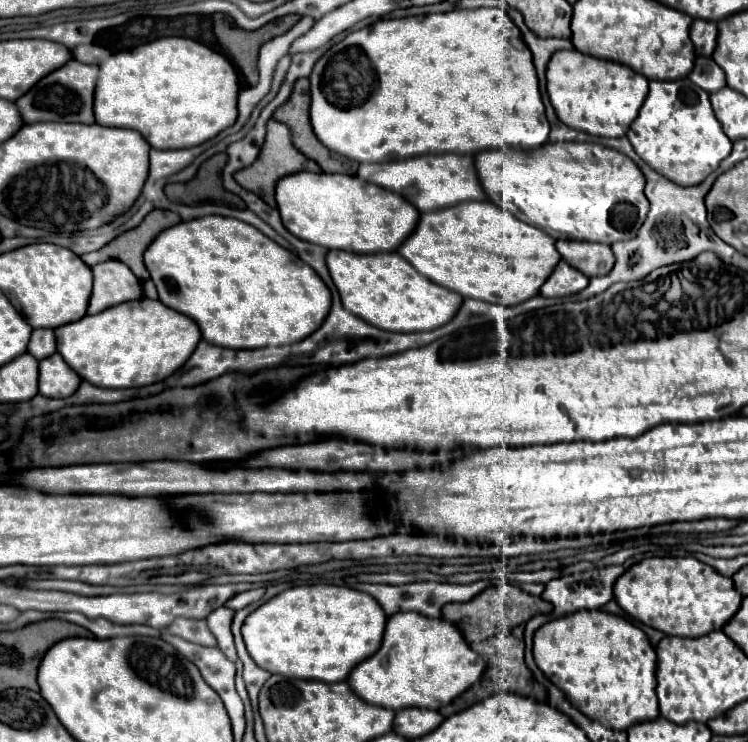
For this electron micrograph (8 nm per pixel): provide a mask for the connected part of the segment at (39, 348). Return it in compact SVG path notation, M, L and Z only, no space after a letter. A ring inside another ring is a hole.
M35 329L31 333L31 341L27 345L27 351L39 361L53 355L55 353L55 333L53 333L53 329Z

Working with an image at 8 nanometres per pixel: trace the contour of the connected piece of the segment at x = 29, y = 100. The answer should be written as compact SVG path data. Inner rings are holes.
M75 59L69 61L69 65L63 65L61 69L49 73L29 93L25 93L25 97L17 99L17 107L21 109L25 123L37 123L37 121L95 123L93 95L95 95L97 75L99 75L97 65L85 65L85 63L75 61Z

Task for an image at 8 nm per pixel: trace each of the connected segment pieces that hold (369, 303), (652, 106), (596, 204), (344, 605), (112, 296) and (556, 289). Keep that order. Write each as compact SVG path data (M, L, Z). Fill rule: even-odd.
M329 251L327 267L349 313L377 325L377 329L395 333L431 331L449 323L459 311L463 297L429 279L425 279L399 253L355 255L349 251Z
M689 79L649 81L649 97L627 137L635 153L651 169L677 185L701 183L731 153L731 141L711 109L709 93L697 89Z
M547 143L533 151L511 148L481 151L475 155L475 167L491 201L513 213L517 219L549 233L553 239L581 239L607 245L633 239L649 211L649 201L643 193L645 175L641 169L627 155L595 143Z
M337 585L291 587L255 609L243 623L243 641L261 669L293 679L339 683L381 647L387 617L367 593Z
M103 261L93 265L93 295L87 313L101 313L113 305L143 297L141 281L121 261Z
M559 261L551 277L541 287L543 297L567 297L583 291L589 285L589 277L571 267L567 261Z

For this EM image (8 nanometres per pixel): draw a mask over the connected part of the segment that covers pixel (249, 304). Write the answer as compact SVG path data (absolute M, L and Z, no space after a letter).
M207 215L165 229L145 251L145 265L157 287L159 301L191 317L205 341L227 349L259 349L301 341L313 329L319 329L331 305L329 287L305 261L265 237L253 225L231 217Z

